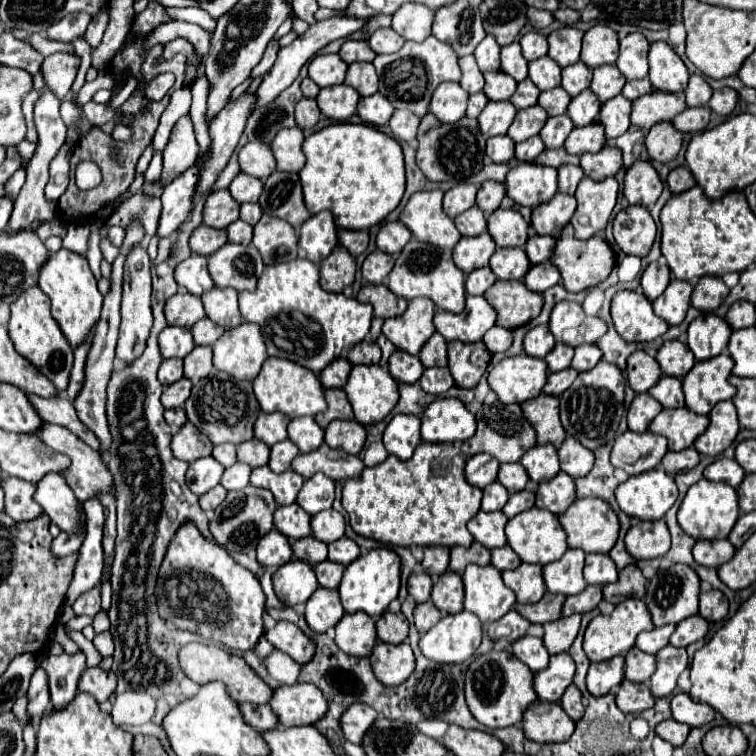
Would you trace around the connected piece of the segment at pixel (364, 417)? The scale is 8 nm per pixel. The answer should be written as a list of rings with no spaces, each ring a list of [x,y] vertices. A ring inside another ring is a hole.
[[[381,365],[353,367],[343,389],[361,425],[383,421],[399,399],[397,381]]]

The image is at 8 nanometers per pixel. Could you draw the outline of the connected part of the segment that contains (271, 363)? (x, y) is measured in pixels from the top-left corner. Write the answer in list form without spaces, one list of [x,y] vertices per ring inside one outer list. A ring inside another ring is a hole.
[[[267,357],[259,375],[253,379],[253,391],[263,411],[281,411],[287,417],[301,417],[301,415],[317,415],[327,409],[327,401],[323,395],[323,387],[317,375],[293,361],[285,361],[279,357]]]

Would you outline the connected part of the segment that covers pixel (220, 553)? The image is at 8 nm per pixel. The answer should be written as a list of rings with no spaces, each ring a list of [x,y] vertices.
[[[193,523],[181,525],[167,549],[165,561],[157,577],[157,605],[161,619],[173,623],[179,629],[199,633],[205,639],[219,641],[229,649],[239,649],[239,651],[255,649],[257,641],[265,633],[265,625],[263,625],[265,593],[257,577],[249,569],[237,565],[221,545],[209,543]]]

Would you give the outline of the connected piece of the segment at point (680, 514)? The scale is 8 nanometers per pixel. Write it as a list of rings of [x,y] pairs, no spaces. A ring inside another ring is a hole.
[[[701,479],[701,481],[697,481],[697,485],[689,487],[689,491],[677,511],[677,521],[679,521],[681,529],[687,535],[691,535],[693,539],[725,539],[729,535],[729,531],[733,529],[737,517],[739,517],[737,491],[729,485],[711,483],[707,479]]]

